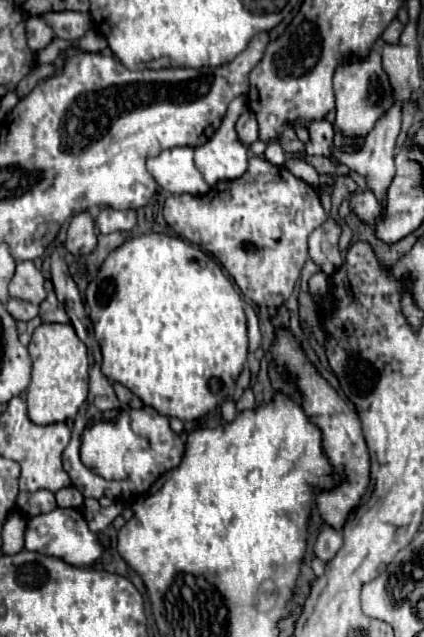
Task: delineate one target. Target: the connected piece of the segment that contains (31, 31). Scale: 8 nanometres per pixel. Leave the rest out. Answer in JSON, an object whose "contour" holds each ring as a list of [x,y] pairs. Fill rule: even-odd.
{"contour":[[[29,17],[27,19],[27,41],[35,53],[45,49],[53,41],[53,37],[55,37],[53,29],[41,17]]]}

